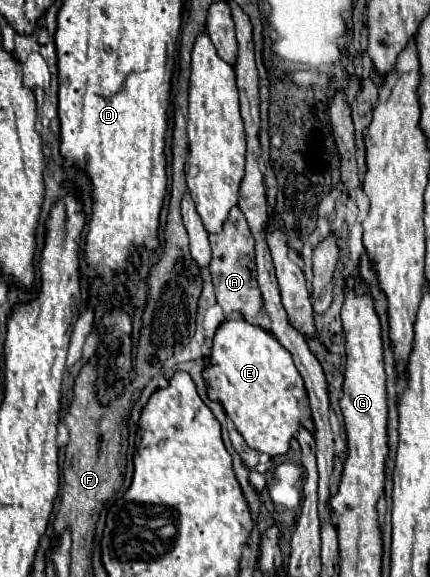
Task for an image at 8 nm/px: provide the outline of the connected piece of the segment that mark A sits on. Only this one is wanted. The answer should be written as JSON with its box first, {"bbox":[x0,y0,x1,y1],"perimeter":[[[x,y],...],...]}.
{"bbox":[210,207,264,319],"perimeter":[[[238,207],[230,209],[228,219],[222,225],[220,233],[212,233],[210,237],[210,247],[212,247],[212,263],[210,263],[210,273],[212,273],[212,283],[214,283],[214,295],[218,305],[224,311],[224,319],[232,315],[240,315],[246,319],[256,319],[262,317],[264,303],[260,297],[260,287],[256,281],[256,263],[254,263],[254,239],[250,235],[246,217]]]}

